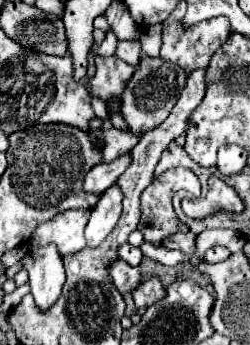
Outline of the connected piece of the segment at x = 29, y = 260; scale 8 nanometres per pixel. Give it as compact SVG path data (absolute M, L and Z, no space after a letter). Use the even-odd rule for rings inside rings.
M55 245L39 247L35 251L29 251L21 259L23 269L29 273L29 285L31 295L35 299L35 305L39 311L47 311L55 305L55 301L61 295L61 287L65 283L65 269L63 261L57 253Z

